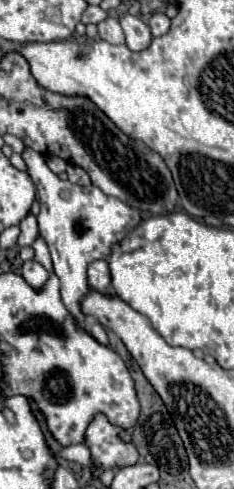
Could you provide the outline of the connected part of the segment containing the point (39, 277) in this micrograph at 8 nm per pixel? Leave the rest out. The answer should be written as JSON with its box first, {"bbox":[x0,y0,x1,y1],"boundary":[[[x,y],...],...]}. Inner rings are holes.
{"bbox":[23,260,49,290],"boundary":[[[29,260],[29,262],[23,264],[23,278],[25,278],[25,282],[27,282],[31,288],[41,290],[43,284],[47,282],[47,278],[49,278],[49,272],[47,272],[39,262]]]}

